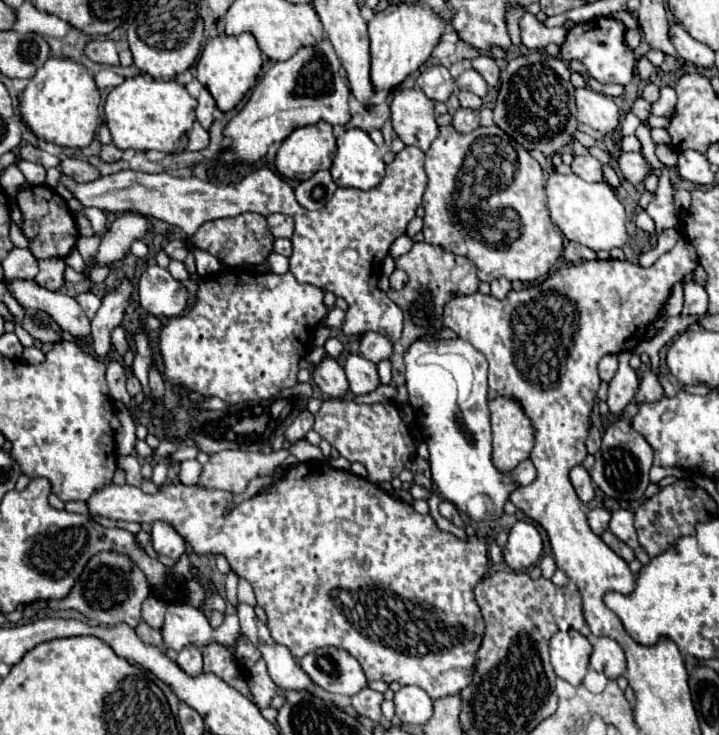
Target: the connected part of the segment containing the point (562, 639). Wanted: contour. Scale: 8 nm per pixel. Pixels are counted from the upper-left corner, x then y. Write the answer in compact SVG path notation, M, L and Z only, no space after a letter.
M576 630L558 632L550 640L550 662L562 680L580 686L588 670L592 644Z

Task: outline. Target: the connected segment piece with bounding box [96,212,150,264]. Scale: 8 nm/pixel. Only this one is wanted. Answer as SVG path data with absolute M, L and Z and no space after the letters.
M126 212L102 236L102 244L100 244L96 262L98 264L114 264L114 262L120 262L128 254L130 244L134 240L142 238L148 228L150 228L150 222L142 214Z

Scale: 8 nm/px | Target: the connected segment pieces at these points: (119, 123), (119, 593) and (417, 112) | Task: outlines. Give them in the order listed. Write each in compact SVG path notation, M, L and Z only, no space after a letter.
M134 76L126 78L116 86L104 104L106 126L110 128L112 142L120 150L160 150L160 152L180 152L186 150L188 130L196 120L196 100L186 92L186 88L174 80L160 82L152 78Z
M108 550L94 554L84 566L82 574L78 576L70 594L52 604L54 608L64 608L64 610L72 608L82 616L86 616L88 620L98 620L100 624L114 626L118 622L126 622L128 626L134 628L140 622L140 606L148 594L150 586L146 582L146 574L142 574L138 564L132 562L130 556L126 554Z
M418 88L402 90L392 100L392 126L406 146L416 146L422 152L438 138L434 102Z

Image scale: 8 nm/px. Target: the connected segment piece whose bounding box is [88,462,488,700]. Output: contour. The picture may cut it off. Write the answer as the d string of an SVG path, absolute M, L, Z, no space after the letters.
M328 462L294 464L284 472L280 482L276 486L272 486L270 492L260 492L260 494L236 504L230 512L226 512L226 506L232 502L232 498L234 496L230 492L206 490L204 486L198 486L198 484L194 484L194 486L164 484L162 488L158 488L156 494L146 494L140 488L128 486L128 484L124 484L124 486L108 484L90 496L88 508L90 508L90 514L100 514L100 516L108 516L114 520L126 520L126 522L140 522L140 524L150 522L152 524L156 520L162 520L162 522L170 524L186 540L186 544L192 546L192 550L196 554L212 554L212 556L220 554L220 556L224 556L230 562L232 572L236 572L240 578L244 578L252 584L258 606L262 606L266 616L268 616L268 628L270 628L274 642L286 646L290 650L290 654L294 654L296 660L318 650L318 648L324 648L324 646L342 648L360 662L368 680L382 680L386 684L396 680L402 686L414 684L414 686L420 686L432 700L448 696L448 694L460 694L460 690L470 684L472 670L476 664L476 650L478 650L482 636L484 636L484 620L482 620L478 604L474 602L474 586L488 572L488 550L476 536L470 536L468 540L460 540L458 536L440 530L430 514L426 514L426 516L418 514L410 504L392 498L378 484L374 484L366 478L360 478L356 474L332 468Z

